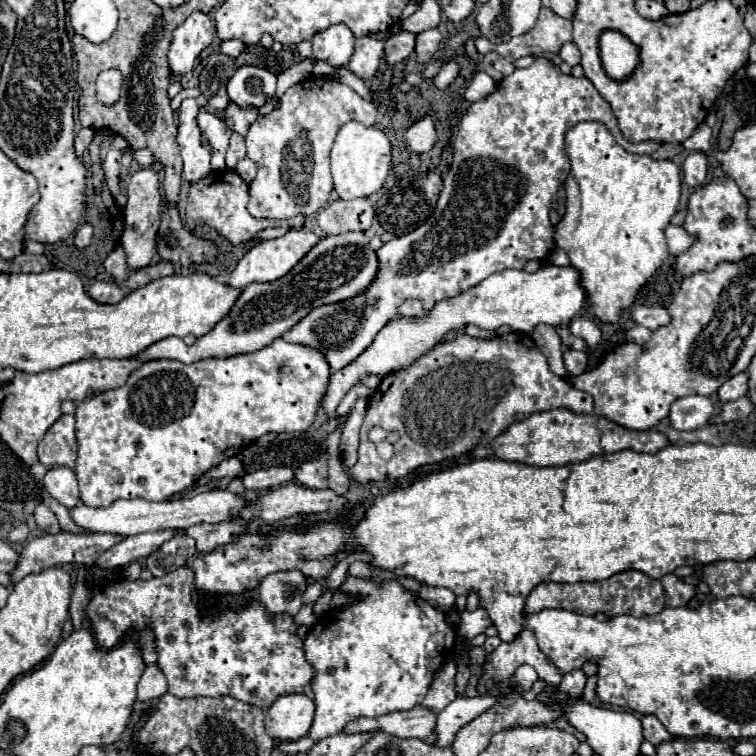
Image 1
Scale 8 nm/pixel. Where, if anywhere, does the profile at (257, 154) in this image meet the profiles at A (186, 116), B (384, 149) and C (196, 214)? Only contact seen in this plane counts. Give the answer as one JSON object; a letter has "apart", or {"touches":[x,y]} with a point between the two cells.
{"A":"apart","B":{"touches":[334,141]},"C":{"touches":[267,218]}}

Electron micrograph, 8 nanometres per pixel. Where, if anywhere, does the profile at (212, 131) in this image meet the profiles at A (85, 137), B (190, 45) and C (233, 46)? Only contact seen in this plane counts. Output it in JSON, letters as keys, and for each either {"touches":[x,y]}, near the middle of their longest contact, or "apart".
{"A":"apart","B":"apart","C":"apart"}

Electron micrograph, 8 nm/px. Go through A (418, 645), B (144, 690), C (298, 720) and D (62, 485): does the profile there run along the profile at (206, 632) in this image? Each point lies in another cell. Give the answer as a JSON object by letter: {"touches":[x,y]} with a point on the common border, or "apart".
{"A":{"touches":[309,663]},"B":{"touches":[163,675]},"C":{"touches":[284,695]},"D":"apart"}

